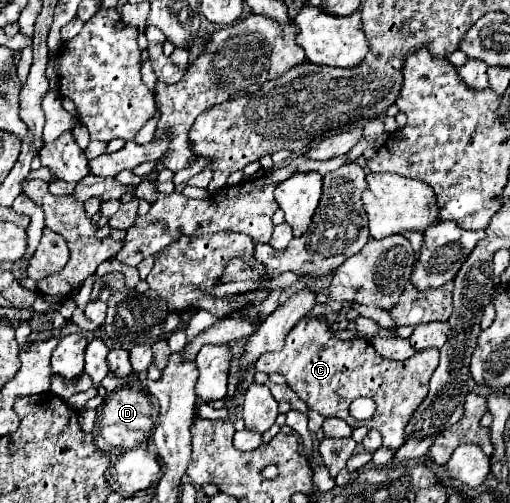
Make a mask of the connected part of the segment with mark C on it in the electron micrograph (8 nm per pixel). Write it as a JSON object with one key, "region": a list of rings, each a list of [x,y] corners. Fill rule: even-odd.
{"region":[[[302,318],[286,336],[286,344],[280,352],[272,352],[272,354],[262,354],[256,362],[256,370],[260,372],[266,372],[266,374],[282,374],[286,376],[286,382],[288,386],[298,394],[300,400],[304,400],[308,404],[308,408],[320,412],[322,416],[336,416],[336,418],[342,418],[346,420],[350,426],[354,426],[354,418],[348,414],[348,406],[352,400],[360,398],[360,396],[370,396],[374,402],[376,402],[376,414],[370,418],[370,420],[364,420],[364,422],[358,422],[362,426],[368,426],[370,430],[376,428],[382,432],[382,438],[384,438],[384,446],[388,448],[398,448],[404,444],[404,428],[410,420],[410,416],[414,414],[414,410],[422,404],[422,400],[426,398],[428,394],[428,382],[430,382],[430,376],[432,372],[436,370],[438,366],[438,354],[439,350],[436,348],[430,348],[430,350],[420,350],[416,352],[412,358],[400,362],[400,360],[388,360],[388,358],[382,358],[376,354],[376,350],[368,344],[368,340],[360,340],[360,338],[354,338],[354,340],[340,340],[336,338],[326,324],[318,322],[318,320],[308,320],[308,318]]]}

